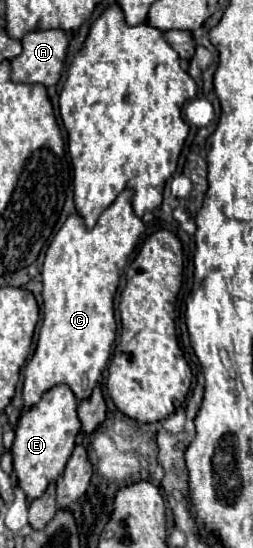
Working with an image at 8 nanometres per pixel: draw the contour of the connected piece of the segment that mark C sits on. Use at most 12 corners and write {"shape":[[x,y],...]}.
{"shape":[[123,191],[73,213],[43,263],[23,405],[91,397],[117,337],[113,297],[145,225]]}

